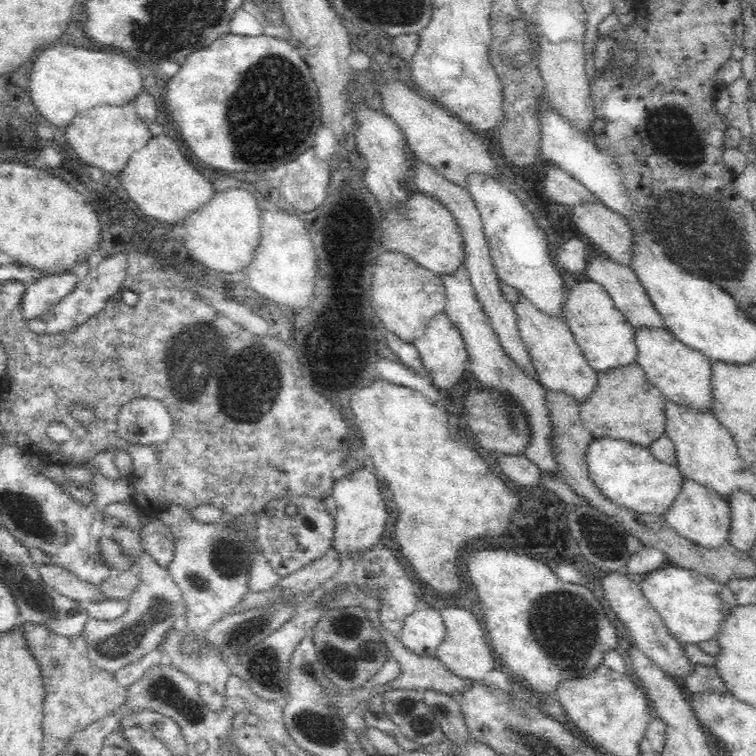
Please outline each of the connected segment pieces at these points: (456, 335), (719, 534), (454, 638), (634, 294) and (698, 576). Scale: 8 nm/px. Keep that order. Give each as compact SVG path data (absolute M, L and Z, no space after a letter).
M438 314L436 318L432 318L430 324L426 326L424 336L414 340L414 348L420 354L422 368L426 368L426 374L430 374L432 378L432 384L438 388L450 388L454 382L460 382L462 374L468 370L468 364L470 364L468 350L464 346L460 330L454 326L448 314Z
M680 472L680 478L682 478L680 492L676 494L676 498L670 504L666 504L666 510L664 510L666 522L672 528L676 528L682 536L688 536L690 540L694 540L696 544L702 544L702 546L724 544L728 540L728 522L730 522L726 500L720 494L716 494L714 490L706 488L704 484L690 480L682 472Z
M442 606L438 610L442 622L444 622L444 636L434 648L434 656L440 658L454 674L464 676L464 678L474 678L474 680L484 680L488 672L498 668L496 658L492 650L488 648L484 640L484 630L482 622L478 616L474 616L470 610L460 608L460 606Z
M586 246L586 248L584 248L584 272L586 272L586 276L588 276L590 280L594 280L596 284L600 284L600 286L606 290L608 298L624 312L624 316L630 320L632 326L636 326L636 324L654 326L654 328L664 326L660 314L652 308L652 302L650 302L648 294L646 294L646 292L642 290L642 286L638 284L634 272L632 272L632 268L630 268L630 264L624 264L624 262L614 260L612 256L608 256L604 250L600 250L600 248L596 248L596 246Z
M674 564L642 574L638 578L638 584L642 586L642 592L650 602L652 610L664 622L666 632L682 644L700 644L712 640L714 632L718 630L718 620L722 620L722 616L734 604L738 604L732 590L726 584L712 580L702 572L680 568Z

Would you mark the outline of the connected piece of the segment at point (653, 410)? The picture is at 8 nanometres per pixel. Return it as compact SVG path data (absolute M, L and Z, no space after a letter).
M632 362L622 368L598 372L594 388L580 400L576 398L576 404L580 408L580 420L584 428L594 438L628 440L630 444L640 444L648 448L664 434L666 426L666 416L662 408L664 400L666 400L664 392L648 380L644 368Z

